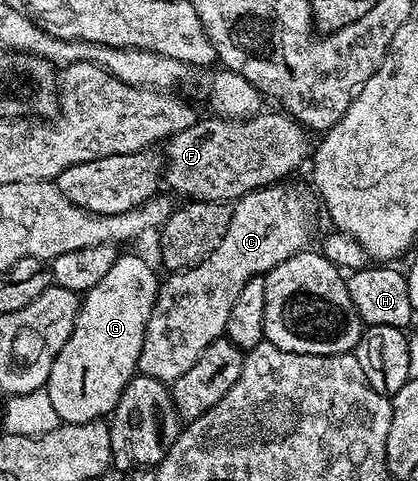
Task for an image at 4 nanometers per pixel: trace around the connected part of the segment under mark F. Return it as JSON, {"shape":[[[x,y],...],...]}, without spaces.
{"shape":[[[259,112],[252,118],[223,118],[221,116],[199,117],[184,132],[176,132],[164,142],[164,182],[186,200],[212,200],[229,202],[242,198],[248,192],[262,186],[281,183],[302,161],[312,154],[311,135],[301,122],[285,112],[266,114]]]}

